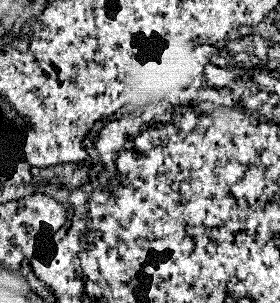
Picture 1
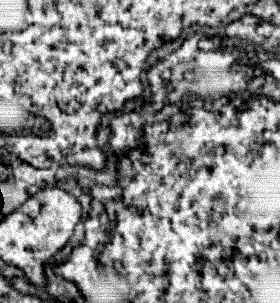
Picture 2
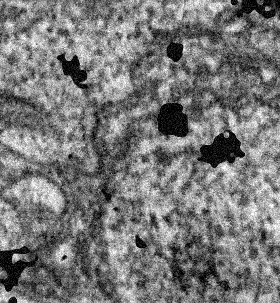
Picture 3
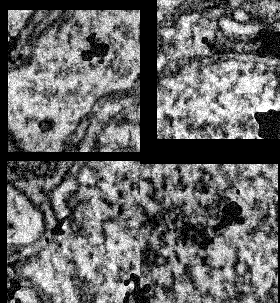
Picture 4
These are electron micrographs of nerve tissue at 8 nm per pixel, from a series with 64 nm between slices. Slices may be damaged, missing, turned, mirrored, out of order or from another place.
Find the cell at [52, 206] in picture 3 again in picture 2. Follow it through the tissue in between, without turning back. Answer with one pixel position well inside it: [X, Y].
[32, 236]

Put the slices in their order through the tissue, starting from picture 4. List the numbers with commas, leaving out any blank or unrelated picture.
4, 1, 2, 3

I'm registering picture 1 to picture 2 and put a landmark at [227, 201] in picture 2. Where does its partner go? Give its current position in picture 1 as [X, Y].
[215, 220]

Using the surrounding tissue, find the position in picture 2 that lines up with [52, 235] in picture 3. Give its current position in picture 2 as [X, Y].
[71, 246]

